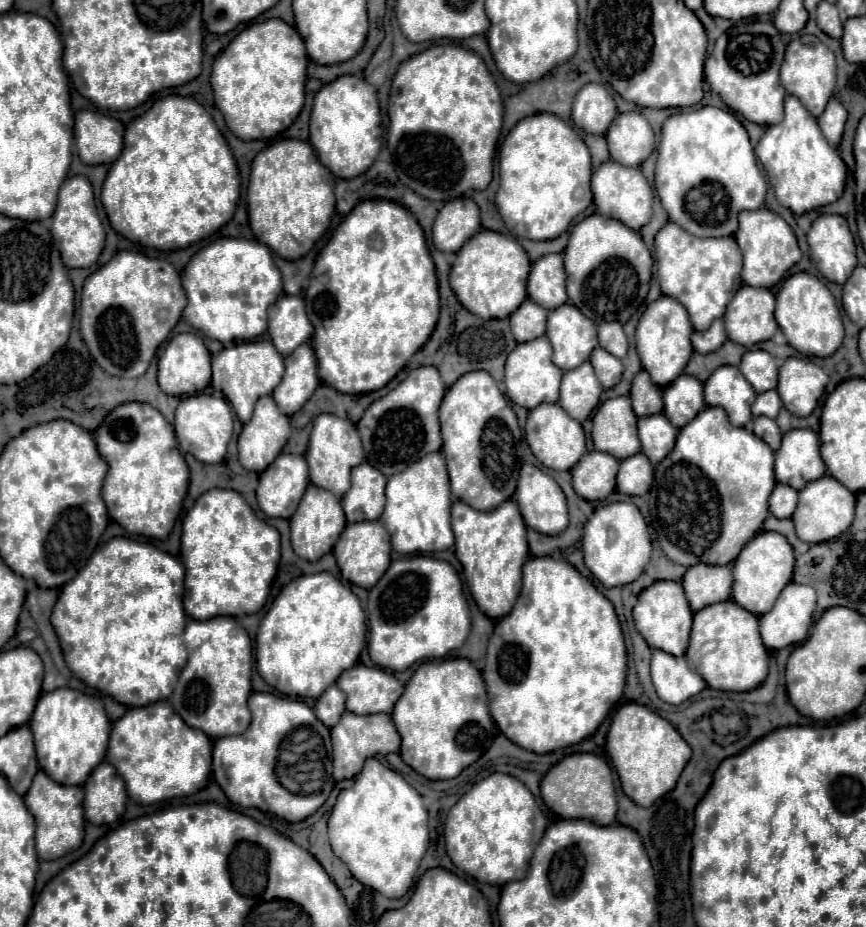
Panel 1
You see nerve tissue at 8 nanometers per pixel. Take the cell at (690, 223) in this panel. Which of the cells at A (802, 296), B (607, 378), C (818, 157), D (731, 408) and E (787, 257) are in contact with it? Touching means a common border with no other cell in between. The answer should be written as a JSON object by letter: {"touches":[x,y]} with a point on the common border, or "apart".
{"A":"apart","B":"apart","C":{"touches":[760,166]},"D":"apart","E":{"touches":[740,212]}}

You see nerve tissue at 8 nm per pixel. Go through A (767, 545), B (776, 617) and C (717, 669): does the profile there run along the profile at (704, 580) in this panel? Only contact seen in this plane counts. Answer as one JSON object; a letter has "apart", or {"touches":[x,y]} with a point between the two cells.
{"A":{"touches":[732,582]},"B":"apart","C":{"touches":[712,604]}}

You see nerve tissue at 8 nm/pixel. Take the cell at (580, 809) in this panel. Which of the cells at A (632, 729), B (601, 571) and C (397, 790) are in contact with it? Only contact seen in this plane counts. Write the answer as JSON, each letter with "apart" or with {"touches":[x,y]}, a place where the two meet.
{"A":{"touches":[610,764]},"B":"apart","C":"apart"}

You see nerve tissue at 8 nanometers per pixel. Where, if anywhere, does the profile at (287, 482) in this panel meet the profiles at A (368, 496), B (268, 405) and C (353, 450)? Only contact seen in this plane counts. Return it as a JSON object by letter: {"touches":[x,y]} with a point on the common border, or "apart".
{"A":"apart","B":{"touches":[270,464]},"C":{"touches":[307,468]}}

